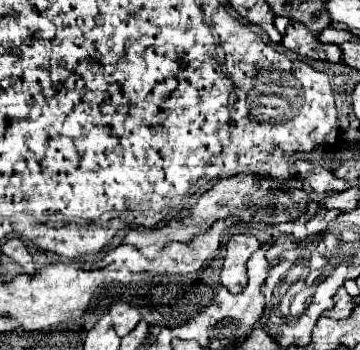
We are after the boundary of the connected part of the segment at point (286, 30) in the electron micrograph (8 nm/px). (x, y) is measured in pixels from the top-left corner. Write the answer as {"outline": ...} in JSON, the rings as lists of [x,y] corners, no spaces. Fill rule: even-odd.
{"outline":[[[275,17],[275,27],[281,33],[281,43],[285,49],[311,59],[323,59],[323,61],[341,61],[341,49],[337,45],[325,45],[319,43],[317,37],[301,23],[289,21],[287,17]]]}

